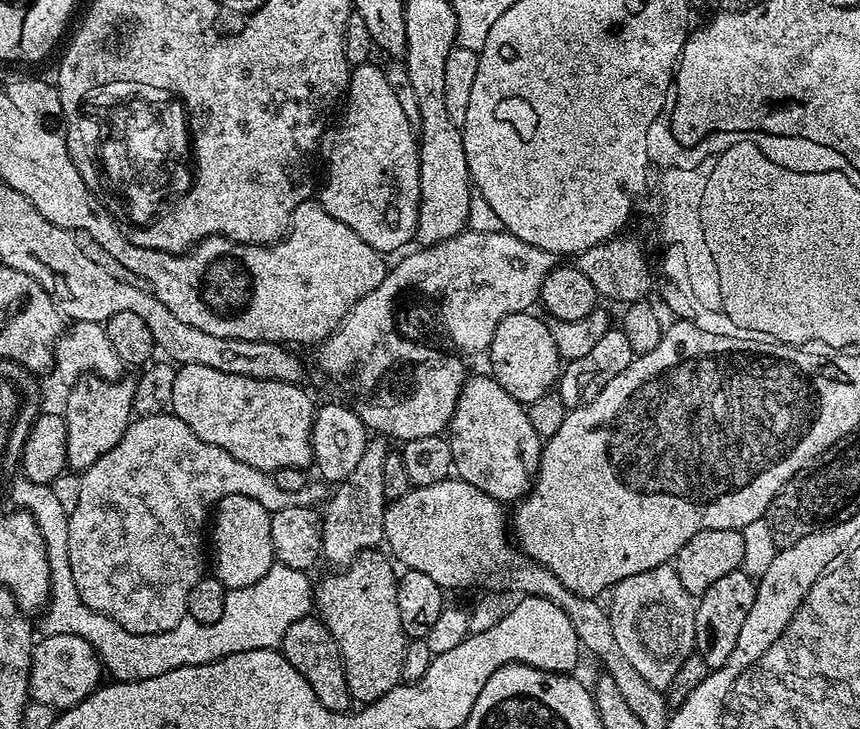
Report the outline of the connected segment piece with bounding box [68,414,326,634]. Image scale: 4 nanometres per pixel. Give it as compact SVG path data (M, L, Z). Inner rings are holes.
M171 414L141 416L133 419L118 444L110 450L106 450L106 454L102 454L102 458L98 458L98 462L94 462L94 466L83 469L81 476L84 477L81 478L80 489L76 492L76 505L71 505L68 518L68 529L70 530L68 553L70 554L70 571L74 574L74 586L78 586L78 594L82 598L82 602L86 606L90 606L90 610L94 610L98 614L106 614L106 618L114 618L114 622L118 622L118 626L122 626L122 630L126 630L130 634L162 634L166 630L174 630L174 626L178 626L178 622L182 622L188 616L190 590L194 590L194 585L206 572L206 568L204 568L206 536L205 533L203 536L200 531L203 530L204 523L206 523L206 528L210 520L210 513L215 509L219 500L230 494L242 494L246 498L254 498L258 502L262 502L267 512L274 513L294 506L310 508L319 505L326 496L326 492L319 488L321 485L316 482L308 483L305 488L295 491L294 494L282 490L274 483L272 473L263 472L254 466L246 466L246 462L238 462L238 458L234 458L234 454L226 454L226 450L222 450L218 446L210 446L210 442L202 442L202 438L198 438L198 434L194 434L194 430L190 430L190 426L186 426L186 422L182 422Z

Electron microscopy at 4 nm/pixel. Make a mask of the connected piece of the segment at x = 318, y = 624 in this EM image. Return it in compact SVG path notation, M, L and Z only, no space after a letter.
M312 614L298 618L298 622L286 630L286 638L282 638L279 651L283 652L286 662L290 662L290 666L294 666L294 670L298 670L306 682L310 682L310 690L314 690L318 702L322 702L326 710L348 712L353 707L354 701L346 686L346 670L338 642L334 642L334 634L330 634L323 620Z

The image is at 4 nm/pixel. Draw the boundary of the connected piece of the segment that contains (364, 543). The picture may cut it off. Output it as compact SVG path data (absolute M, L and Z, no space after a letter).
M369 439L366 454L362 454L362 459L350 473L350 478L335 485L333 492L336 493L333 496L331 493L323 505L322 556L332 566L347 566L361 552L379 549L384 544L384 471L387 469L386 458L389 451L387 439Z

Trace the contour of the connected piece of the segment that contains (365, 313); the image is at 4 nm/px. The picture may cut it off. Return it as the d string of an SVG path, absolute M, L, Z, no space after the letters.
M471 230L460 232L441 244L420 246L409 256L404 256L396 265L389 267L384 273L382 282L370 290L370 294L363 296L344 316L344 320L337 326L336 331L326 339L320 341L315 349L316 360L324 367L324 372L332 382L342 378L353 381L362 388L375 388L388 371L395 369L396 356L404 356L406 349L400 345L400 340L392 336L392 316L388 312L392 308L392 296L400 292L400 288L408 288L408 284L416 284L416 288L428 288L432 296L440 296L440 304L444 304L444 316L448 316L448 328L452 328L452 336L456 336L456 344L467 350L469 354L487 353L494 338L494 330L502 318L510 314L527 312L540 299L542 284L557 267L558 258L552 252L541 248L531 248L522 238L510 235L509 232L495 232L494 234L478 234Z

